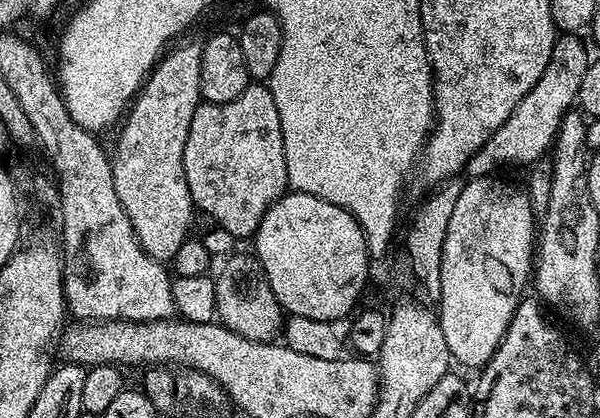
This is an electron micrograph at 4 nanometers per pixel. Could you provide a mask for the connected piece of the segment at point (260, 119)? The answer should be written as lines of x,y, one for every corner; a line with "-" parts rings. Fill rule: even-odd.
251,82
244,90
244,94
240,94
240,98
232,98
232,102
199,103
196,114
192,114
192,126
188,126
188,142
184,142
184,178
188,182
188,190
194,199
195,209
201,215
203,212
204,215
211,216
230,236
239,236
246,241
255,236
266,211
288,191
288,162
284,158
284,134
280,130
280,114
276,110
276,101
272,99
270,89
265,83

